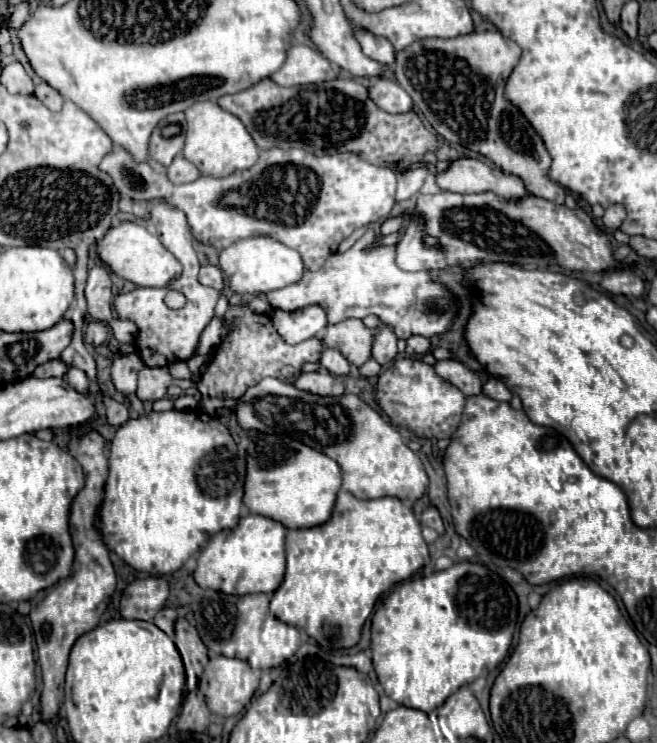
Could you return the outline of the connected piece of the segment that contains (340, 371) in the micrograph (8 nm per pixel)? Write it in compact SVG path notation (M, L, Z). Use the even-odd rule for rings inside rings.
M324 348L320 364L334 376L346 376L350 372L350 364L348 360L342 356L342 352L338 352L336 348Z

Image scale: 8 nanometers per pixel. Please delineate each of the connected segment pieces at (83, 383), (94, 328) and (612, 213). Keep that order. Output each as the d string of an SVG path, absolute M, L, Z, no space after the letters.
M68 366L68 372L66 372L64 380L66 380L72 388L76 388L78 392L88 392L90 380L88 380L88 376L86 376L84 370L80 370L80 368L76 368L76 366Z
M90 322L84 332L84 342L88 346L100 346L108 340L108 328L102 322Z
M616 204L616 206L610 206L610 208L606 210L602 222L604 222L604 226L606 226L608 230L618 230L620 224L622 224L622 220L624 220L624 216L626 216L626 210L624 210L620 204Z

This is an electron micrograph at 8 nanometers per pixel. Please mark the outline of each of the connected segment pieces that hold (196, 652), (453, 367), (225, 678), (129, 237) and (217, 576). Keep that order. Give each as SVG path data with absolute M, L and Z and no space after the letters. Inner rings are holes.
M178 618L174 624L174 644L182 654L188 678L198 678L208 662L208 650L200 640L198 630L184 618Z
M440 360L434 368L436 368L438 376L442 376L444 380L448 380L456 388L460 388L466 396L474 396L474 394L482 392L480 378L464 364L460 364L456 360Z
M212 656L204 674L208 678L206 704L212 714L224 718L240 714L258 688L258 676L240 658Z
M122 222L116 228L110 228L106 236L98 244L98 254L102 262L120 278L134 282L136 286L148 286L148 288L164 288L170 280L178 278L182 274L182 264L178 264L176 256L168 252L156 234L148 232L148 228L134 224L134 222Z
M256 514L240 518L240 522L234 528L214 534L206 548L202 548L198 556L198 568L194 570L196 584L200 588L212 588L236 596L254 592L274 592L280 586L286 570L284 536L286 528L276 520Z

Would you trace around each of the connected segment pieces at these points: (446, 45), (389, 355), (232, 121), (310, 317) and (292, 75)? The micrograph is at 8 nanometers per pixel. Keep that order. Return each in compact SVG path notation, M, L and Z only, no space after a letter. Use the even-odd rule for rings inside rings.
M484 30L484 32L472 32L466 36L450 38L450 40L440 40L440 38L426 38L420 40L406 50L396 54L396 66L394 74L400 86L410 94L418 110L424 114L424 118L430 122L430 126L448 142L462 144L468 150L480 152L486 158L490 158L498 168L504 172L518 176L524 184L526 190L538 198L550 200L554 204L564 204L566 190L558 184L554 184L548 178L552 158L542 142L542 138L536 134L532 124L526 120L526 116L514 106L510 100L504 96L504 84L518 64L522 56L522 50L518 44L506 36L502 36L498 30Z
M390 328L376 330L374 348L372 348L374 360L378 360L378 364L382 364L382 366L390 364L396 358L396 354L398 354L396 344L398 344L398 338L394 336L394 332Z
M212 100L196 102L186 110L186 146L184 156L198 166L198 170L206 176L228 176L236 170L246 170L258 160L258 146L254 144L250 132L246 132L246 126L238 116L226 112Z
M310 304L294 312L274 310L272 324L288 344L298 344L302 340L308 340L310 336L320 334L328 326L328 318L326 310L320 304Z
M290 46L286 52L286 62L270 76L270 80L280 86L298 86L332 80L336 76L338 68L334 68L318 50L310 46Z

